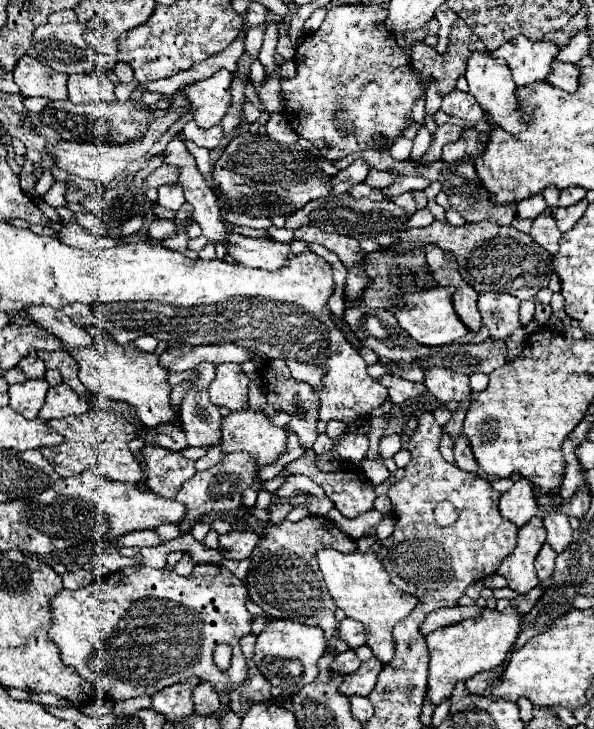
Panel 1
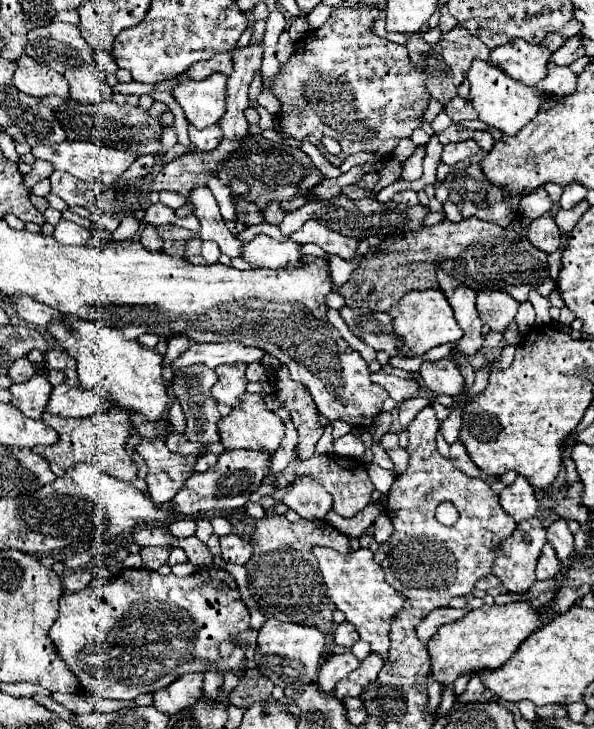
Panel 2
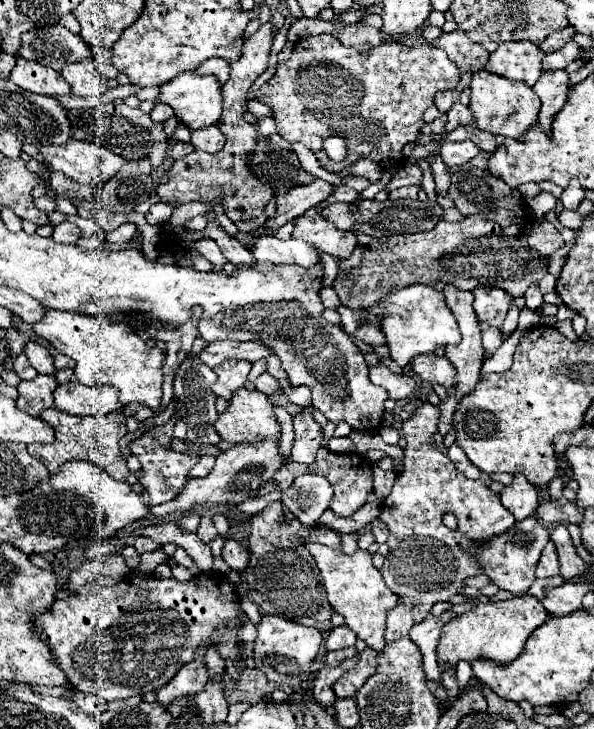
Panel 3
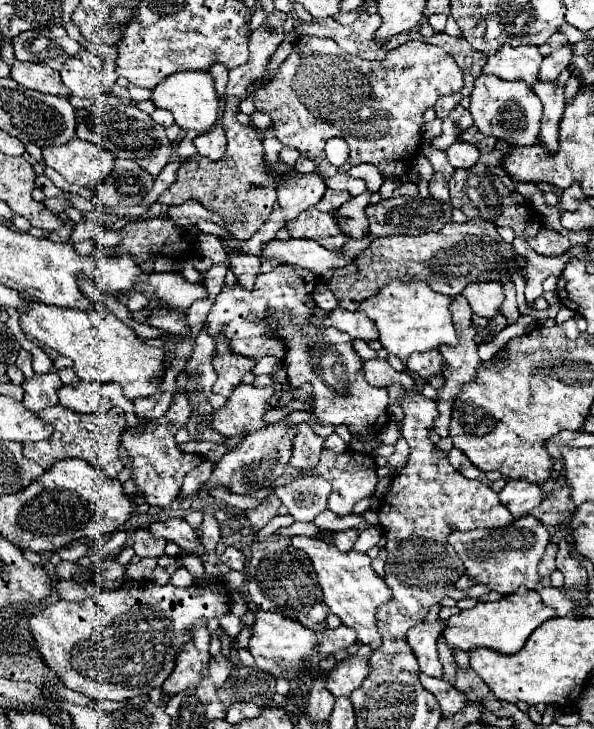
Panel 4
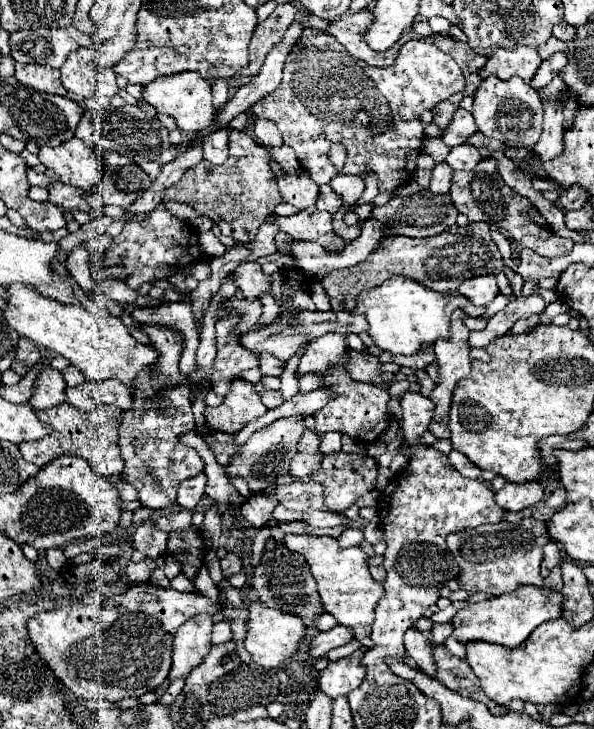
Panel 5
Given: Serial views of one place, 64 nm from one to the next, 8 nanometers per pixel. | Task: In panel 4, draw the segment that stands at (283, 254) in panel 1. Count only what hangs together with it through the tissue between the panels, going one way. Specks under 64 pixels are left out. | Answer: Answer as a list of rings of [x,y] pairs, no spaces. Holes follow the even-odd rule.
[[[366,234],[366,238],[360,240],[348,240],[346,248],[342,252],[330,252],[314,240],[272,240],[266,244],[262,258],[278,258],[286,264],[302,266],[306,270],[312,270],[318,276],[324,276],[328,270],[344,268],[346,264],[352,264],[372,242],[372,236]]]

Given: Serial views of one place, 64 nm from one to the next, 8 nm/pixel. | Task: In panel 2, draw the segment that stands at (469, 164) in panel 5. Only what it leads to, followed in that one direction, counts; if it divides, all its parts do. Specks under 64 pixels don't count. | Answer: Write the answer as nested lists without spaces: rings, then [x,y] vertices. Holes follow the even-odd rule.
[[[474,140],[448,144],[448,146],[444,146],[442,162],[444,162],[444,164],[456,164],[456,162],[462,162],[462,160],[474,156],[476,152],[480,152],[480,146],[478,146]]]

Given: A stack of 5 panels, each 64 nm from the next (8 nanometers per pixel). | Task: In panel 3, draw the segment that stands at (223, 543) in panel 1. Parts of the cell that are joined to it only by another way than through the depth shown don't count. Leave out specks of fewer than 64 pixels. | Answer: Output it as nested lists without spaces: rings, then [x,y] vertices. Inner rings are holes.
[[[226,540],[224,550],[222,550],[222,558],[232,570],[244,570],[248,564],[246,548],[236,540]]]

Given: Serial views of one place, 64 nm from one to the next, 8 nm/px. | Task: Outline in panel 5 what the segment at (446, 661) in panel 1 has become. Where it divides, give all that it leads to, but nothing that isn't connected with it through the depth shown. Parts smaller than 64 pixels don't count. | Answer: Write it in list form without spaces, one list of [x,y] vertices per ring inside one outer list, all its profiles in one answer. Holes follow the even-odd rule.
[[[522,586],[514,592],[506,592],[502,596],[494,596],[490,600],[478,602],[478,604],[468,604],[466,608],[458,610],[456,616],[452,618],[454,636],[462,644],[466,644],[470,640],[484,640],[484,642],[516,648],[542,622],[560,618],[562,604],[564,604],[562,592],[554,592],[550,588],[538,588],[538,586]]]

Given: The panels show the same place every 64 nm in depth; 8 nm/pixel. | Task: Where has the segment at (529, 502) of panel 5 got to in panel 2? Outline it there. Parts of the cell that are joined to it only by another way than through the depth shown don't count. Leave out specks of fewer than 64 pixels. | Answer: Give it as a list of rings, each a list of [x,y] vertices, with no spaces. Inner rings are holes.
[[[518,476],[514,484],[506,486],[500,492],[500,504],[516,522],[532,518],[538,510],[538,500],[534,496],[534,488],[528,484],[528,480],[524,476]]]

